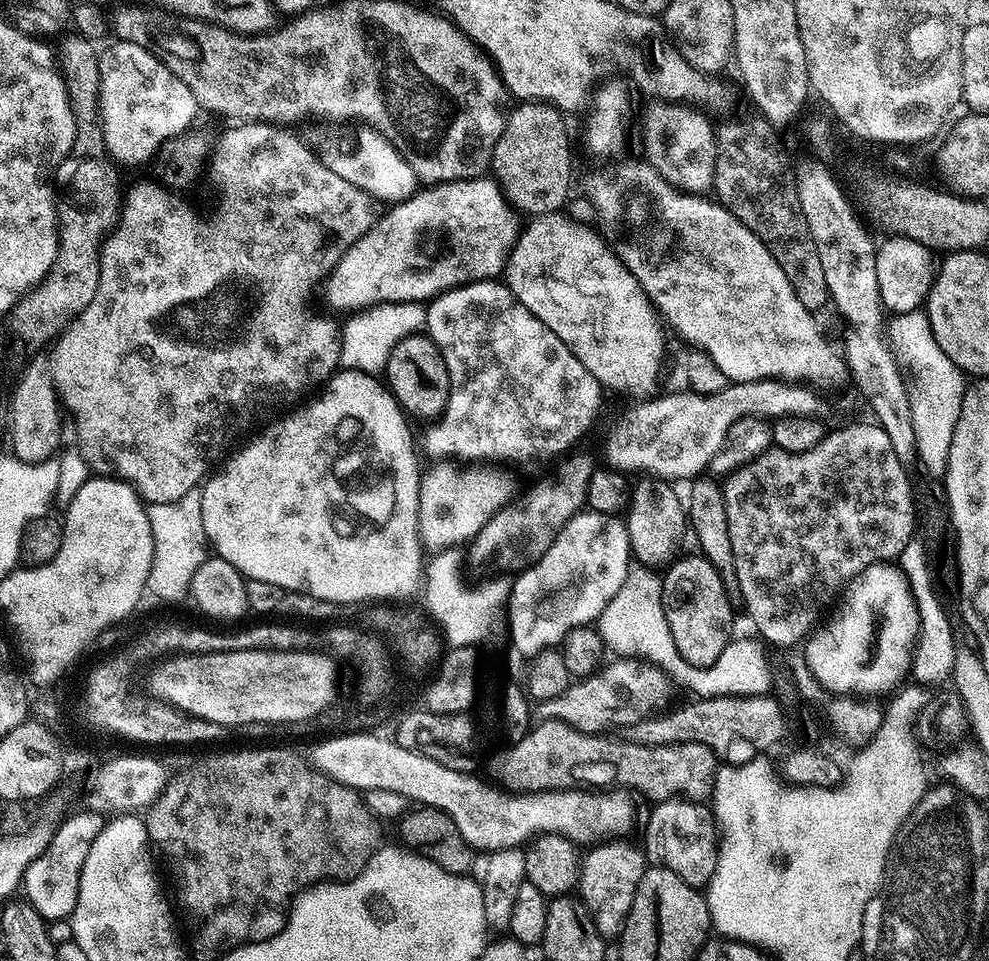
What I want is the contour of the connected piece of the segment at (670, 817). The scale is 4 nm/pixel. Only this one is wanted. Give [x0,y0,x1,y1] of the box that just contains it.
[642,798,718,886]

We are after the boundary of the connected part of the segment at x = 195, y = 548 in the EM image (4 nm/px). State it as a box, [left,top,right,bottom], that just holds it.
[147,487,210,604]

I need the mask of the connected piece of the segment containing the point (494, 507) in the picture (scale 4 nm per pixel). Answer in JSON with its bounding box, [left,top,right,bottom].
[419,461,514,551]

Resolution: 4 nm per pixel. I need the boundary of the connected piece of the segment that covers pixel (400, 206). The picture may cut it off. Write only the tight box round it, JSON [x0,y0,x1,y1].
[323,178,522,314]

